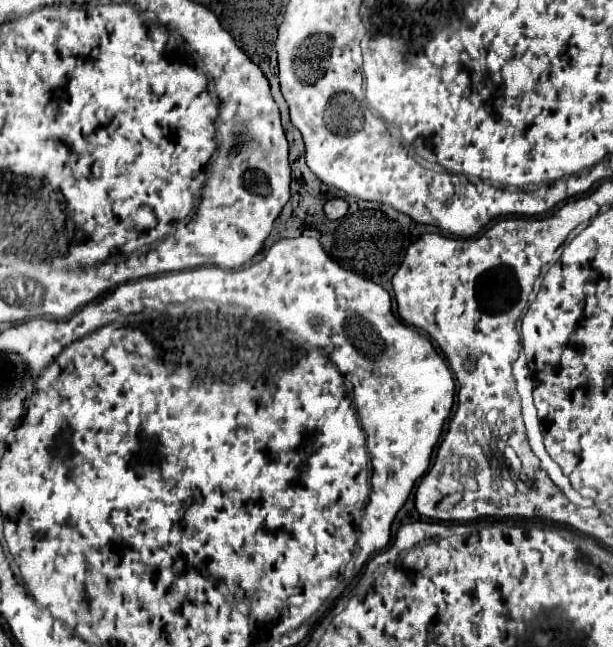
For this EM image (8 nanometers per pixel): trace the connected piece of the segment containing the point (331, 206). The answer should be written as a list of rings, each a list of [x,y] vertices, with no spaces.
[[[330,199],[326,205],[324,205],[324,213],[328,219],[340,219],[344,217],[348,211],[348,203],[344,199]]]

